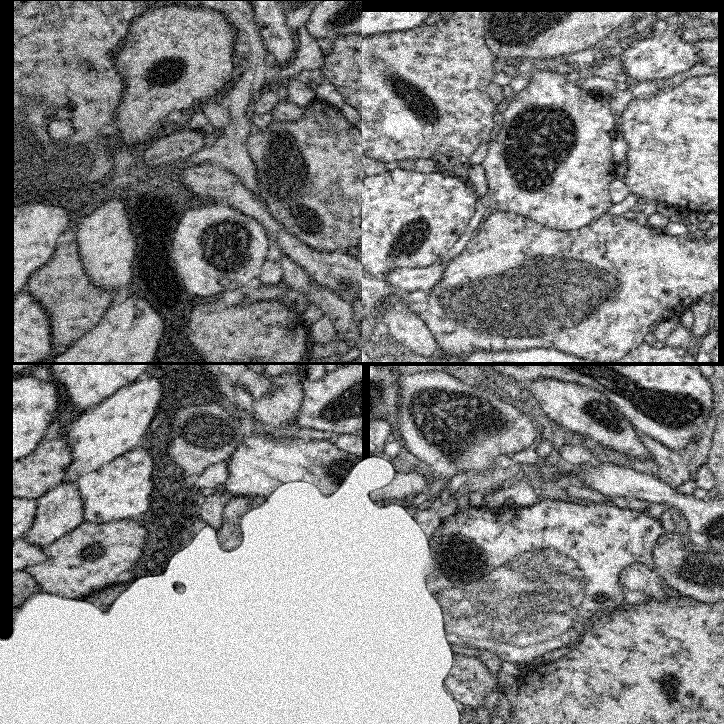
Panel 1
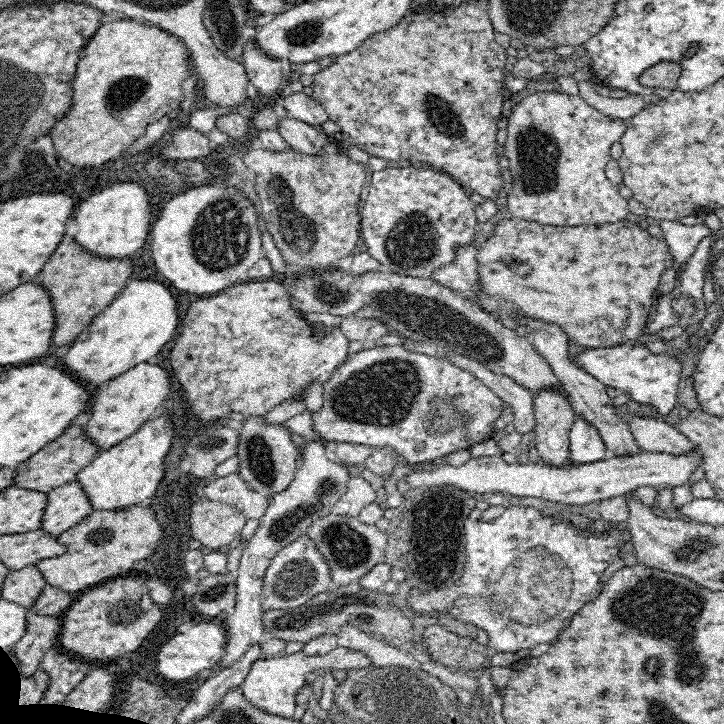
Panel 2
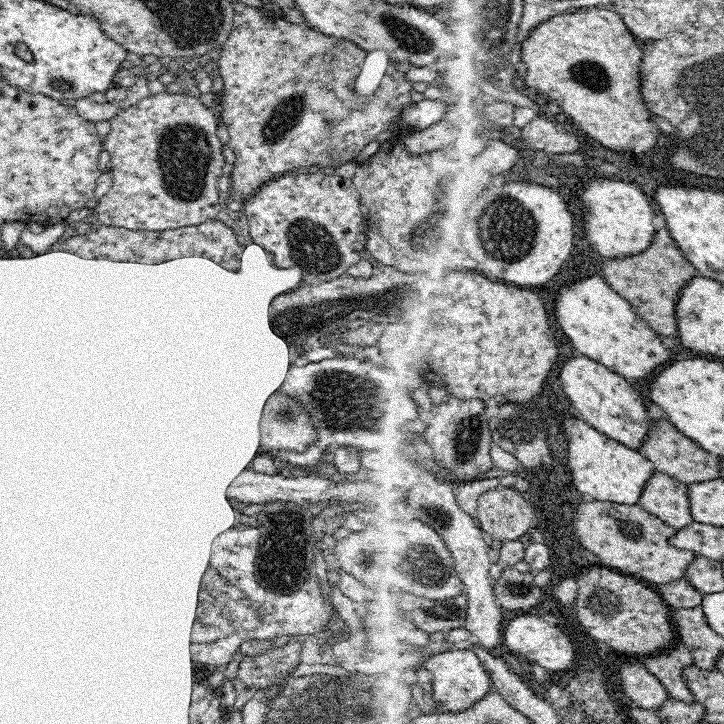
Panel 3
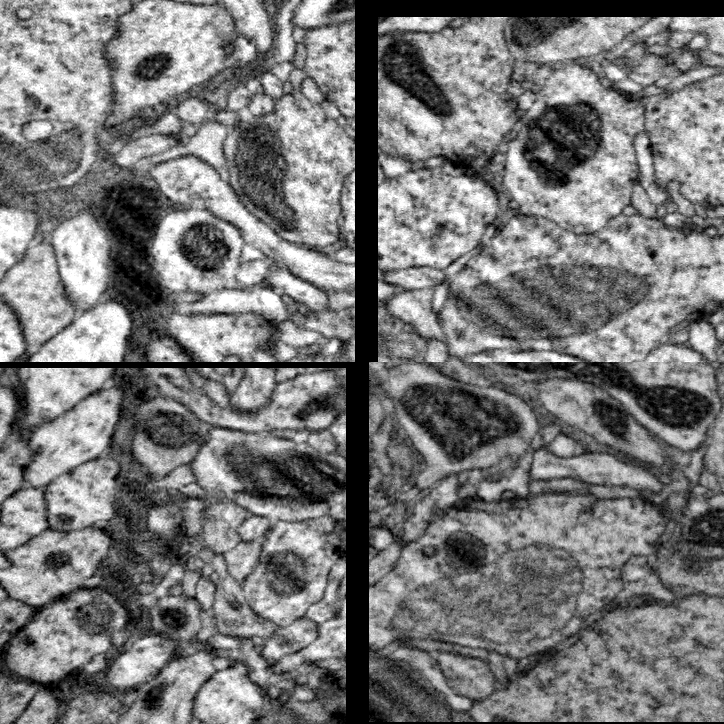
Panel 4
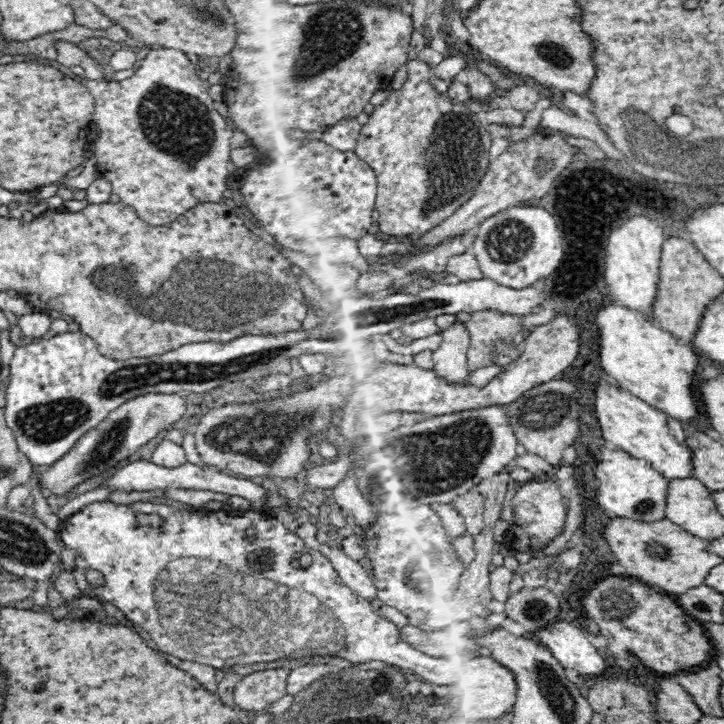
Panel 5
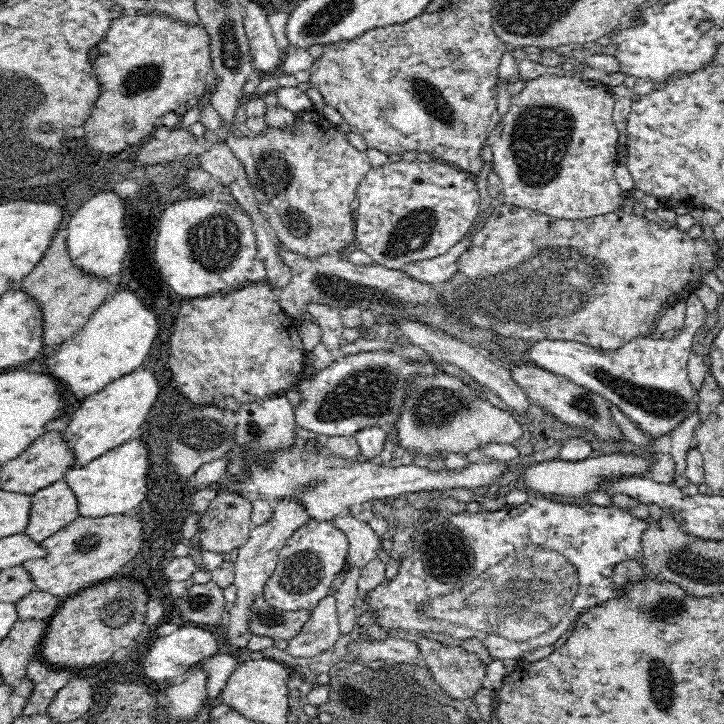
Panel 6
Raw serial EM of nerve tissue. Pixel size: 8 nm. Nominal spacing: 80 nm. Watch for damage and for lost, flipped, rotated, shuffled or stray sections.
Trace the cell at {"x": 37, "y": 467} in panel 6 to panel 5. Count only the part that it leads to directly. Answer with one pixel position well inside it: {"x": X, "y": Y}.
{"x": 719, "y": 467}

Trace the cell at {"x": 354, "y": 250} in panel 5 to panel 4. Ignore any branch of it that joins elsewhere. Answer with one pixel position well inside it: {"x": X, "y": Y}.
{"x": 418, "y": 277}

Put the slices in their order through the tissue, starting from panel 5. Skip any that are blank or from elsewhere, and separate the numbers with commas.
5, 4, 1, 6, 3, 2

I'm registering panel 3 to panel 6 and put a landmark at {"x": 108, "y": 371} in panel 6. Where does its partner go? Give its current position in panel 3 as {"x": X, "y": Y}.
{"x": 616, "y": 361}

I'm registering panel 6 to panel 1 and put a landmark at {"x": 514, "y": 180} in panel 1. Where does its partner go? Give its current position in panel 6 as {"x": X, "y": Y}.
{"x": 520, "y": 168}

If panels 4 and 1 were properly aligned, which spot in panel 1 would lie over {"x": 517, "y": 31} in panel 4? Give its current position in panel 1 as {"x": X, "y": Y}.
{"x": 496, "y": 27}

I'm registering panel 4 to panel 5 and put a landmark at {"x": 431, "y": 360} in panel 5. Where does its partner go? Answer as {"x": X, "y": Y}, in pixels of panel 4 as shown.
{"x": 274, "y": 374}

